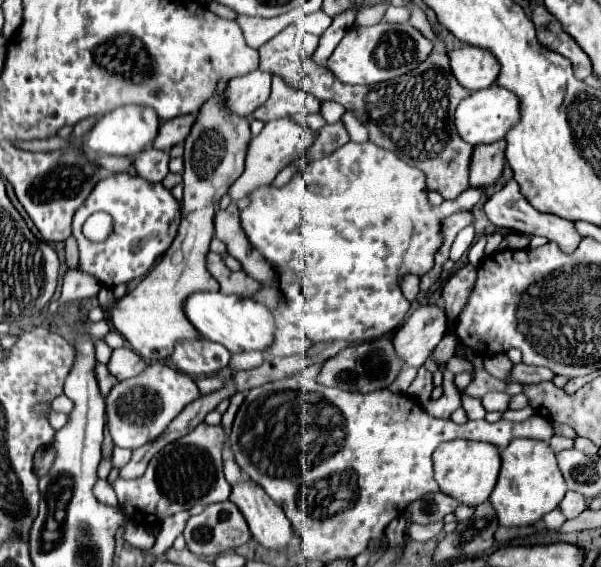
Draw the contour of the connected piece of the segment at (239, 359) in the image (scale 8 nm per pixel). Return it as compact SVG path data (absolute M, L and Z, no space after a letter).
M240 352L232 356L230 366L236 370L248 370L248 368L256 368L264 362L264 352Z

